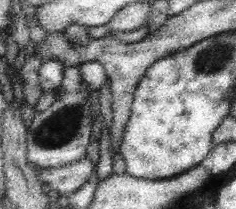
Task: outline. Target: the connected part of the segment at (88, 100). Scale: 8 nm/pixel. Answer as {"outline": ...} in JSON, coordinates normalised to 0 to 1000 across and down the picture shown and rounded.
{"outline":[[[326,316],[267,325],[263,445],[237,455],[233,488],[203,522],[148,531],[144,569],[119,608],[110,751],[131,794],[174,809],[242,804],[360,756],[411,565],[411,536],[394,517],[394,440],[352,388]]]}

